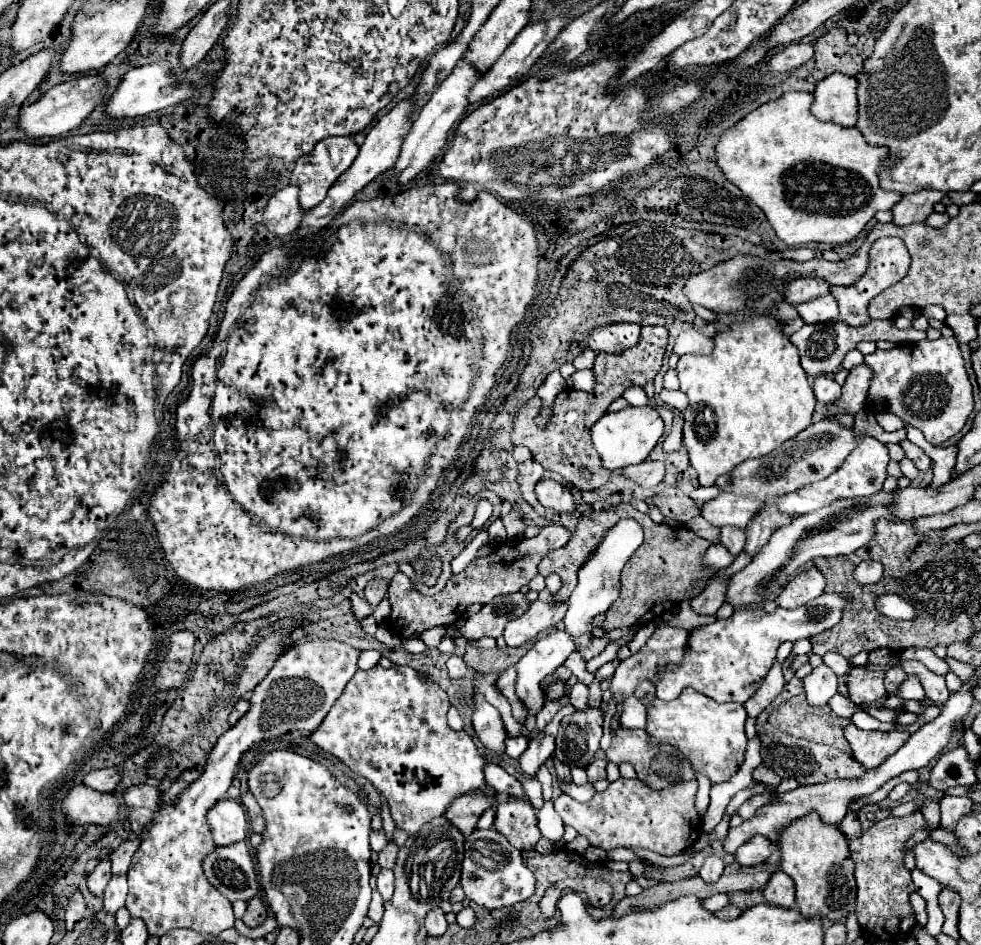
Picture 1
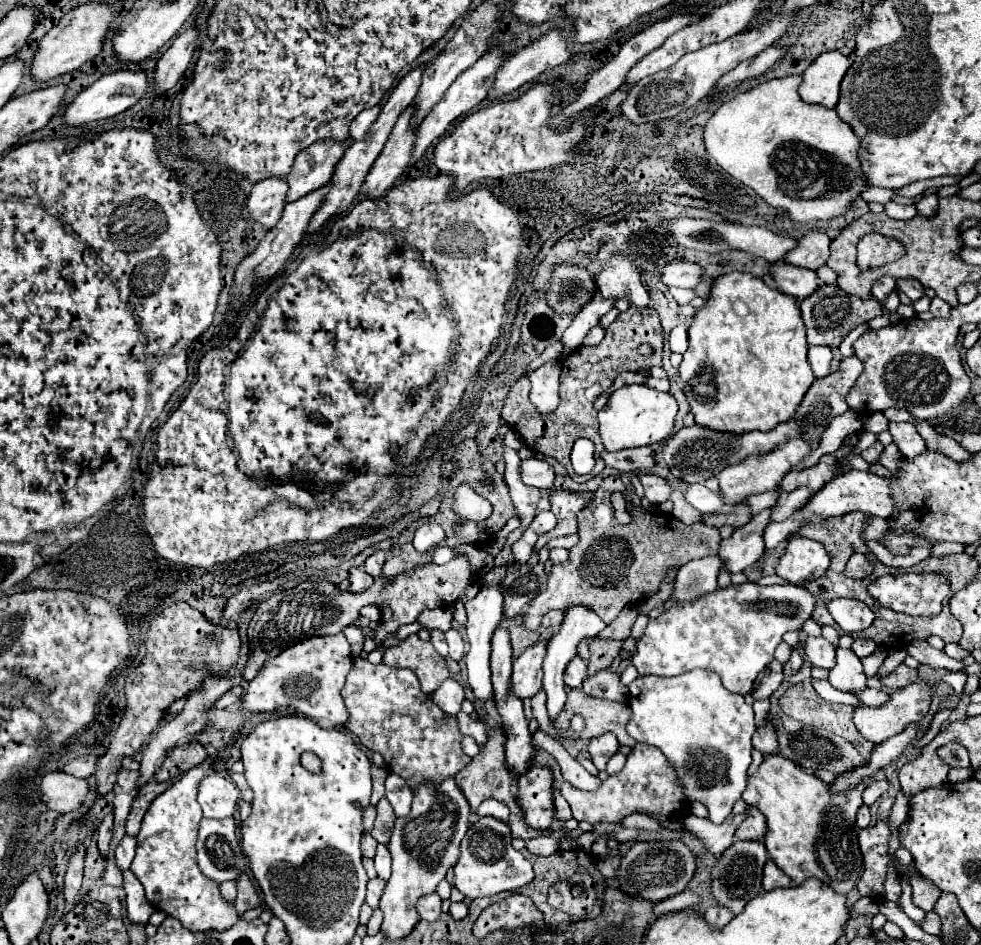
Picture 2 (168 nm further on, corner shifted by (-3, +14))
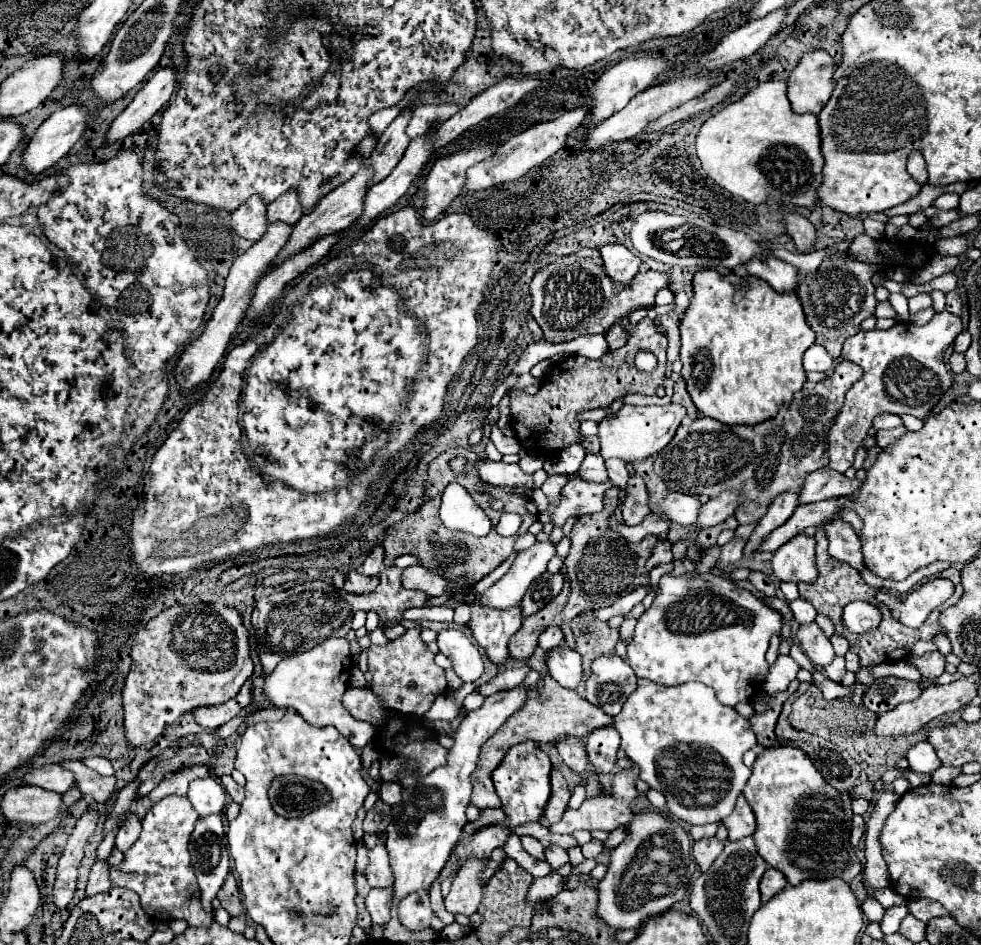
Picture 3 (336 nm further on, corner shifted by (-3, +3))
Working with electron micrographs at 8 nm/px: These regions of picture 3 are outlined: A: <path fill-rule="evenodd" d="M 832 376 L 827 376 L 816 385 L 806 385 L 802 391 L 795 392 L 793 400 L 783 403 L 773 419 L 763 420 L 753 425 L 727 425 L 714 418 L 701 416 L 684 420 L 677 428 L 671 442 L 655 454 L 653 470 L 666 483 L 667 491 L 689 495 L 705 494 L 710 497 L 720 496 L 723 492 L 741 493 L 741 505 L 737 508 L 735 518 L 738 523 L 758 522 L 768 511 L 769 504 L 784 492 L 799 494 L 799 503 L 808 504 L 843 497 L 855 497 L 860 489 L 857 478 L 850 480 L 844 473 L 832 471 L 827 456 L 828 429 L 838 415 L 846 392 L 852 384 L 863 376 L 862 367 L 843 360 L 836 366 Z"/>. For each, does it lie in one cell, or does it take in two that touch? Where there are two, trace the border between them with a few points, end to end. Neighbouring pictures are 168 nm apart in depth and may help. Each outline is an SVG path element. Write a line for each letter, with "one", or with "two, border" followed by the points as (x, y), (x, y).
A: two, border (828, 466), (826, 465), (823, 468), (812, 471), (802, 482), (797, 492)

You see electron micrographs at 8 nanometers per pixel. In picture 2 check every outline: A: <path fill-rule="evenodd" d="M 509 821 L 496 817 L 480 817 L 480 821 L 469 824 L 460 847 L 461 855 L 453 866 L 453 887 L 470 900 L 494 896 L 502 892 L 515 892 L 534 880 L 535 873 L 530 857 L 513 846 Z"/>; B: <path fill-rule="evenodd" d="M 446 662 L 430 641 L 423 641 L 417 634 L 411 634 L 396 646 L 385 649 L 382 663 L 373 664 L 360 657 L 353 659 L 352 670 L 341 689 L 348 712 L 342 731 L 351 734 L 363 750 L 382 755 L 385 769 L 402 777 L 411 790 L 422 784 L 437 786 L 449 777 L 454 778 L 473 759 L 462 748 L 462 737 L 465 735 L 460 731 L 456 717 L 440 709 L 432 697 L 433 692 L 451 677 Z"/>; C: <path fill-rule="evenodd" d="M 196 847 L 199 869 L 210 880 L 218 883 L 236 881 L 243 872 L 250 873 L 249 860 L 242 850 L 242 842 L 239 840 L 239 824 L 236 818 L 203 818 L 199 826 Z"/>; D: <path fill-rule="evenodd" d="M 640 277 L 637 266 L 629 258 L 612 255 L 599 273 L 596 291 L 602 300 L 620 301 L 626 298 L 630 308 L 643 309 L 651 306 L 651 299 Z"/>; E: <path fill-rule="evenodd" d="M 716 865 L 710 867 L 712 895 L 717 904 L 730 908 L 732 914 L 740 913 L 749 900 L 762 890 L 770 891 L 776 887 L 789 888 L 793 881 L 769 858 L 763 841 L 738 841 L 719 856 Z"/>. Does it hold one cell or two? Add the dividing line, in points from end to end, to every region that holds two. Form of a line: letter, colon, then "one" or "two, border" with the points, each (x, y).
A: one
B: two, border (382, 662), (394, 667), (402, 666), (409, 668), (419, 680), (421, 689), (431, 694)
C: one
D: one
E: two, border (769, 858), (762, 868), (760, 884), (763, 889)

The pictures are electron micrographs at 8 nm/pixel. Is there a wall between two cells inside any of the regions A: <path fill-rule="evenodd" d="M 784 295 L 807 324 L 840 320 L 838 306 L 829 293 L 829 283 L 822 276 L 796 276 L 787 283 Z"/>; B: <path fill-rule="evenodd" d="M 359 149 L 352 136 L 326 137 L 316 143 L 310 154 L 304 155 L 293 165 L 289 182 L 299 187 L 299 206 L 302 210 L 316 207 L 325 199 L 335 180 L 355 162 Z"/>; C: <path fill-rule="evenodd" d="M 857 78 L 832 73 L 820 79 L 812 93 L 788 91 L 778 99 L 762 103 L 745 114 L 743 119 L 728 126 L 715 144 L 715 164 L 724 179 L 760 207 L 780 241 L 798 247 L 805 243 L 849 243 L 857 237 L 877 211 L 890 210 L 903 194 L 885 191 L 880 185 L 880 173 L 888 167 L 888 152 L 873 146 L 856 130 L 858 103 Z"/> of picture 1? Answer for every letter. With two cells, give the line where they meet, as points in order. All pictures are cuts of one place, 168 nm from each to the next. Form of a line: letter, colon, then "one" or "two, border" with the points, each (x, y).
A: two, border (828, 293), (816, 295), (813, 298), (805, 299), (793, 305)
B: one
C: two, border (812, 93), (809, 110), (816, 118), (837, 122), (842, 126), (853, 128)

